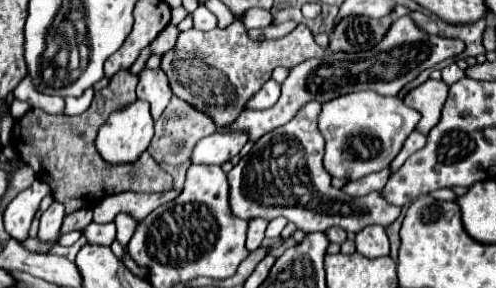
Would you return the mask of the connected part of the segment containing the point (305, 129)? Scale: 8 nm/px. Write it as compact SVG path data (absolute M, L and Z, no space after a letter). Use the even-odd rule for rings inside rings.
M307 102L287 124L257 140L251 152L239 160L239 164L227 174L231 210L243 220L255 216L263 216L267 220L285 216L303 232L323 232L331 226L341 226L347 232L359 232L371 224L389 226L399 216L401 208L389 204L383 192L349 198L331 186L329 174L321 164L325 142L315 120L319 108L319 102Z

